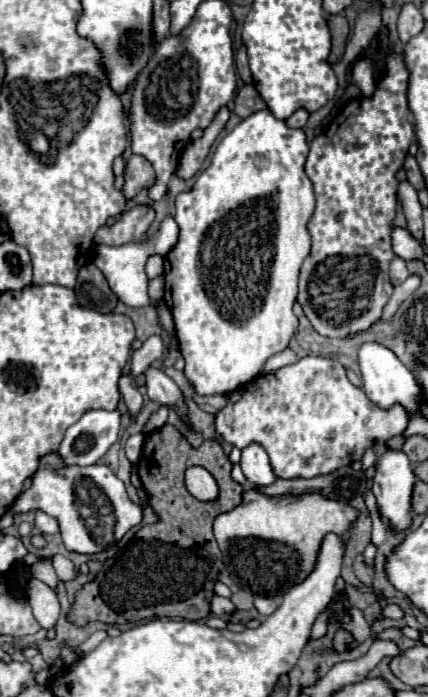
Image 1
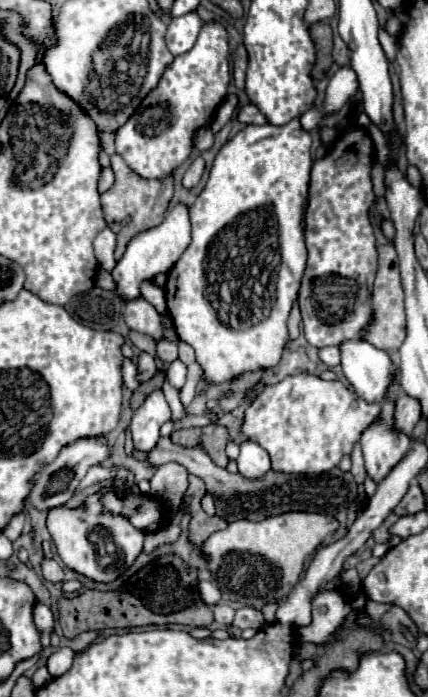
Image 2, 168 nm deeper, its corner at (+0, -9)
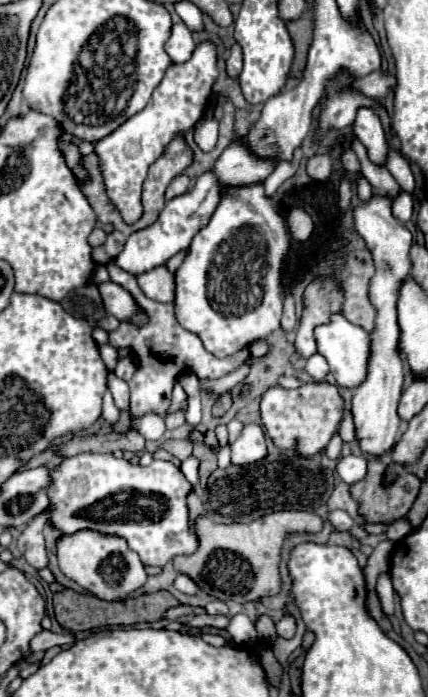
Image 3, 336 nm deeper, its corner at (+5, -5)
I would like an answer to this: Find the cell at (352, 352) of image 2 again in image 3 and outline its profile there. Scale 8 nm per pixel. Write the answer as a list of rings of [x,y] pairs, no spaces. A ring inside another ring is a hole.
[[[333,315],[331,323],[317,327],[315,339],[317,339],[317,351],[327,359],[329,369],[337,379],[337,385],[357,389],[367,377],[369,355],[371,355],[371,337],[369,337],[369,333],[365,329],[349,323],[343,315]]]

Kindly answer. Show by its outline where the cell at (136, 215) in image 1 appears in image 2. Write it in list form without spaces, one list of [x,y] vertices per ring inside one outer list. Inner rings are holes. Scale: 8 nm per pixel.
[[[110,155],[110,165],[112,165],[112,171],[116,175],[116,181],[114,185],[100,197],[100,203],[102,203],[102,213],[104,213],[104,219],[106,221],[124,221],[124,219],[134,219],[134,215],[140,213],[140,219],[136,221],[130,221],[126,227],[122,227],[122,231],[118,233],[118,245],[116,245],[116,259],[120,259],[120,253],[126,251],[126,245],[128,241],[136,235],[136,233],[142,233],[142,231],[148,231],[156,225],[162,223],[164,219],[164,213],[166,213],[166,207],[172,199],[172,193],[174,193],[174,179],[168,175],[166,179],[142,179],[138,175],[134,175],[130,169],[126,169],[128,165],[124,163],[124,159],[120,155]]]

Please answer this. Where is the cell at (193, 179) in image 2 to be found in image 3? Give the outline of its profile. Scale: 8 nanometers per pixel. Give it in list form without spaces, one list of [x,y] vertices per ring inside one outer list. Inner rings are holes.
[[[177,175],[173,181],[171,181],[171,185],[169,185],[169,189],[167,189],[167,199],[171,199],[171,197],[177,197],[177,195],[183,195],[183,193],[187,193],[187,189],[189,189],[189,177],[187,175]]]

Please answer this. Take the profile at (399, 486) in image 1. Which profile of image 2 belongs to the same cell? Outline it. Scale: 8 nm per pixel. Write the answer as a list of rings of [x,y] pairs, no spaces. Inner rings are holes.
[[[396,381],[390,383],[386,391],[386,399],[382,401],[380,415],[366,427],[366,431],[360,437],[366,473],[380,483],[388,471],[408,453],[410,437],[394,427],[394,405],[396,397],[400,395],[400,387]]]

